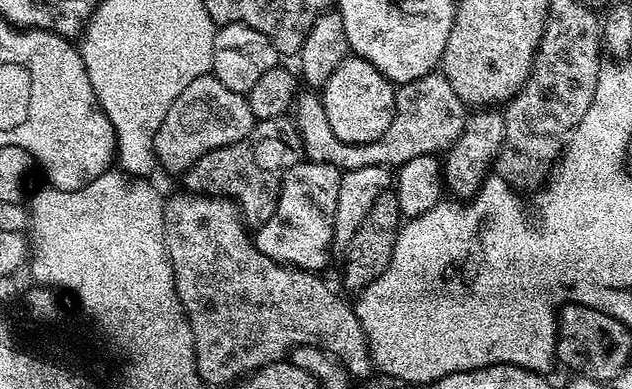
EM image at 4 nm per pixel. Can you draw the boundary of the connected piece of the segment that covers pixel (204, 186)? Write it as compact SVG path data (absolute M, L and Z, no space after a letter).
M294 118L261 119L241 141L213 149L197 160L181 179L193 195L217 195L231 200L239 208L248 228L258 229L273 217L277 209L283 178L304 158L303 142L295 128Z

